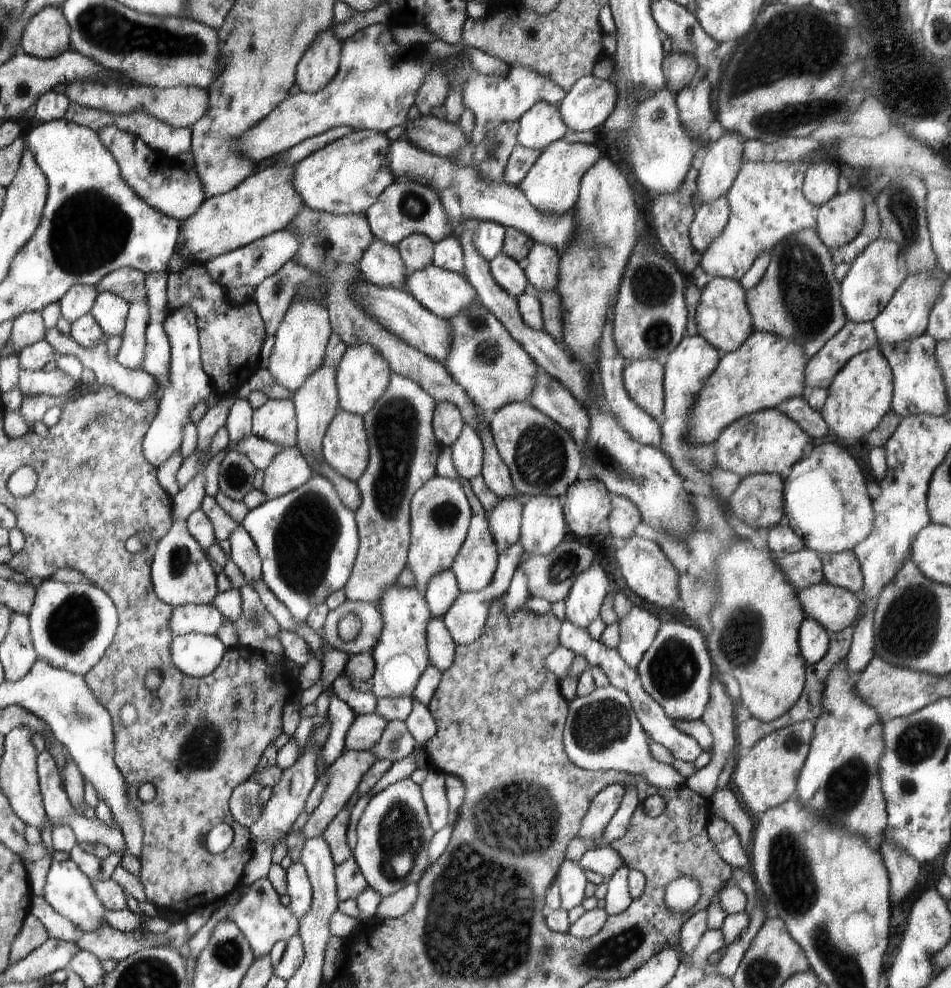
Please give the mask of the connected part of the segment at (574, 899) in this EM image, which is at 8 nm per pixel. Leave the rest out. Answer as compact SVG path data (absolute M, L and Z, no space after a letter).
M566 859L559 866L558 880L559 893L561 896L561 907L565 911L573 909L584 900L584 888L588 884L584 869L576 862Z

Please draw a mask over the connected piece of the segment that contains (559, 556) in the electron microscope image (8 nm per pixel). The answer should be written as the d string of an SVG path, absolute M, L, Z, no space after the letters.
M565 538L547 555L530 554L530 557L519 564L519 570L527 578L527 588L531 596L547 600L551 605L569 596L578 577L585 570L592 568L594 552L583 546L578 539Z

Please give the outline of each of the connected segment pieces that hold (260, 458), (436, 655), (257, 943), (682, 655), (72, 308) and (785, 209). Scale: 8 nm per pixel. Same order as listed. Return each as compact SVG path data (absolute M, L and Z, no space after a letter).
M252 434L243 438L241 442L235 444L234 447L229 444L226 452L230 449L241 452L248 457L248 460L250 460L258 470L264 470L283 448L286 447Z
M434 618L427 624L427 642L432 664L442 672L450 668L454 662L456 644L443 619Z
M268 877L261 878L248 886L246 892L239 897L238 903L233 905L230 903L224 904L216 910L210 917L210 920L188 940L189 953L186 960L187 966L196 965L198 956L206 944L208 944L216 924L223 918L228 918L237 923L257 957L268 955L274 944L278 941L285 940L288 942L289 938L298 935L300 929L299 918L294 916L293 911L284 908L284 905L280 904L280 896L278 896L277 889L270 882L270 879Z
M664 622L636 668L644 690L672 720L701 718L712 699L712 662L700 632L680 622Z
M74 285L58 302L61 308L61 316L72 324L83 314L91 312L97 296L98 292L95 285Z
M796 161L744 162L732 188L725 194L730 207L728 224L701 256L700 265L708 274L739 281L761 252L770 253L774 245L799 230L816 231L816 208L805 199L804 174L797 164Z

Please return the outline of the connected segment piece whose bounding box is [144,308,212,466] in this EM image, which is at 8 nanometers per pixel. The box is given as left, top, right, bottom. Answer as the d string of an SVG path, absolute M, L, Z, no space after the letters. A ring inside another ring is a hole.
M187 308L169 312L164 321L164 330L171 348L168 382L158 401L157 416L154 417L144 438L145 457L154 466L164 464L172 455L180 451L184 426L191 422L193 408L201 403L206 403L212 391L211 378L206 374L201 356L195 314Z

